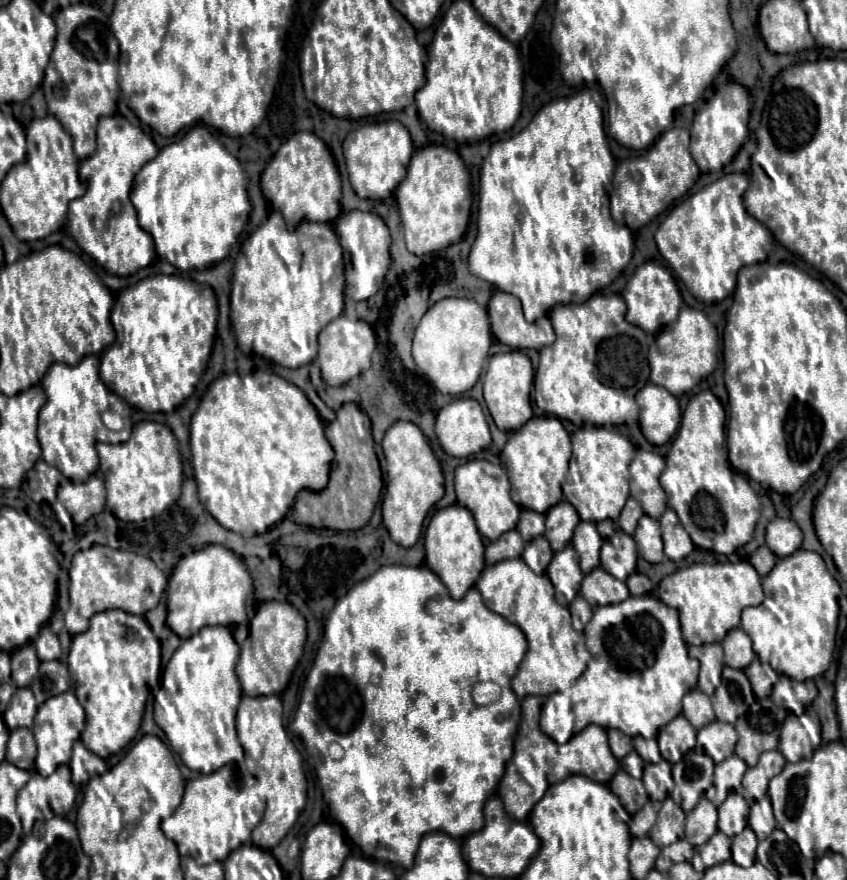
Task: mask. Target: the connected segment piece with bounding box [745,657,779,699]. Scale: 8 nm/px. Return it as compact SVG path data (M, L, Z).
M755 657L755 661L745 669L745 675L749 677L753 693L755 693L759 699L769 697L774 684L779 679L779 674L773 669L767 668L766 664L761 663L757 657Z

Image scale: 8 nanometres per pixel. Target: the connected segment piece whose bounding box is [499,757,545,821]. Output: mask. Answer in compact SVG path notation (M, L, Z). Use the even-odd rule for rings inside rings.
M513 757L510 763L507 763L507 773L503 775L503 781L499 783L499 797L507 809L507 815L517 819L517 821L525 821L535 805L543 796L539 797L533 792L531 785L527 781L523 781L517 773L517 765L513 763Z

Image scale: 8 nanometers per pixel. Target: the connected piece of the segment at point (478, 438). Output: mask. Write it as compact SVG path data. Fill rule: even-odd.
M455 399L437 413L435 433L451 457L467 457L491 445L491 433L481 405L475 399Z

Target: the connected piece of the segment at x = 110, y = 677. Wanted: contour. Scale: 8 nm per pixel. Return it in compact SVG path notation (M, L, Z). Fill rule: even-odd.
M123 611L91 617L89 629L73 637L69 651L70 678L87 715L81 735L87 749L107 759L135 737L145 701L160 686L161 671L161 644L143 617Z

